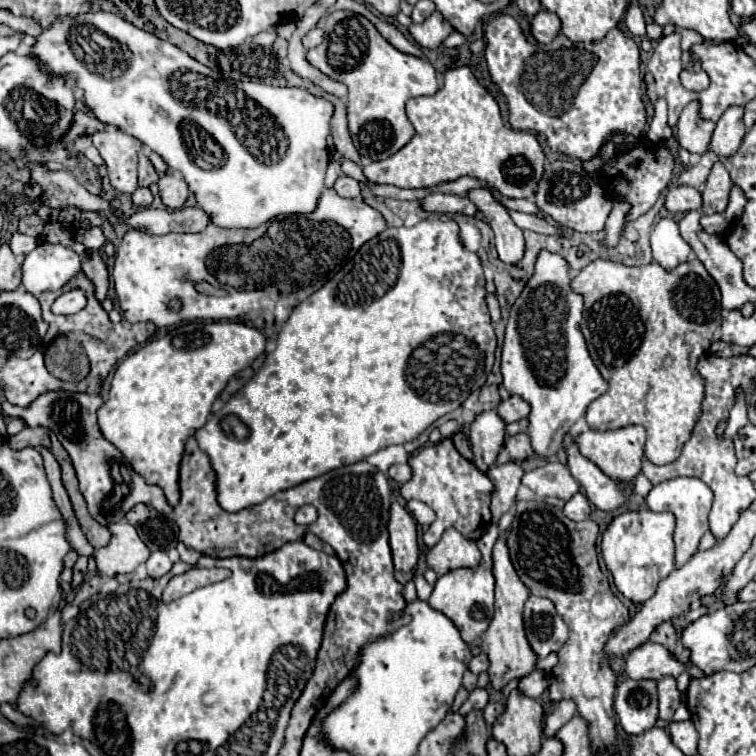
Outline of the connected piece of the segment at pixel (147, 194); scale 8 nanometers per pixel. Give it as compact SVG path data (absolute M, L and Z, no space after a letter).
M138 188L138 190L132 194L132 202L134 202L136 206L140 206L140 208L148 208L148 206L152 204L152 200L154 200L154 196L152 196L150 188Z

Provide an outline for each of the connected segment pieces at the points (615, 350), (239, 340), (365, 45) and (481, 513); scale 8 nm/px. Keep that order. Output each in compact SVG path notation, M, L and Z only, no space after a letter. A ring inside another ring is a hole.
M698 258L676 266L672 272L666 272L656 262L630 268L610 260L594 260L572 278L570 286L576 294L584 296L584 318L580 328L596 368L610 386L604 396L588 406L588 426L594 430L616 430L620 426L642 424L648 434L644 448L646 458L652 464L674 462L700 418L704 380L696 372L696 364L700 354L710 348L712 336L722 322L720 288Z
M186 322L186 326L182 324L168 330L166 336L150 340L118 364L112 376L108 400L98 410L98 426L104 438L124 454L124 458L148 484L156 484L164 490L170 506L176 506L180 500L178 468L186 440L206 424L214 400L232 376L264 352L264 344L266 338L256 328L250 328L243 322Z
M332 12L324 24L324 42L308 50L306 58L320 72L346 84L348 88L348 128L352 142L366 162L386 160L414 136L414 126L406 116L406 102L416 96L432 96L440 84L428 60L396 50L370 20L360 14Z
M450 438L420 448L410 456L408 464L412 468L412 478L400 488L402 498L416 498L436 512L436 520L430 524L428 532L422 534L428 548L440 540L446 528L456 528L468 540L478 540L486 532L490 526L490 494L494 486L488 486L488 476L456 452Z

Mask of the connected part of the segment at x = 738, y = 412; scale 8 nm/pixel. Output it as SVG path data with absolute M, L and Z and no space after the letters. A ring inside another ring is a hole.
M742 388L736 390L736 404L734 408L730 410L730 416L728 416L728 426L724 430L724 438L732 440L734 434L738 432L738 428L742 428L744 424L748 424L748 410L746 410L746 394Z

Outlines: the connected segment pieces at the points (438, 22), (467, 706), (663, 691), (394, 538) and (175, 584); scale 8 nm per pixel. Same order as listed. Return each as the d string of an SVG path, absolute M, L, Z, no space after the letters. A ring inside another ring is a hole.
M432 12L422 24L412 24L408 32L422 48L438 48L446 36L454 32L454 28L442 18L440 12Z
M476 688L470 692L470 696L466 698L466 702L460 706L460 714L466 716L470 710L482 710L488 704L488 692L484 688Z
M676 678L656 680L658 700L660 700L660 720L670 720L680 704L680 692L676 688Z
M392 502L390 506L388 534L394 558L394 576L400 584L406 584L412 580L412 570L418 562L418 530L412 514L398 502Z
M194 568L194 570L188 570L180 576L174 576L168 586L164 588L164 602L172 602L172 600L178 600L182 598L184 594L190 594L194 592L196 588L204 586L204 584L214 584L214 582L220 582L220 580L226 580L230 576L230 572L226 568Z

